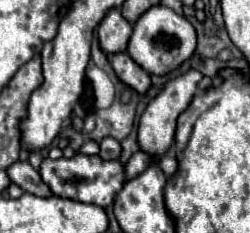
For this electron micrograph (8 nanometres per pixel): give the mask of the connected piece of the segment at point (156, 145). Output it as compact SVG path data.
M189 70L173 80L167 80L165 86L161 88L161 92L149 102L147 110L143 112L141 120L139 120L139 146L149 152L149 154L165 154L167 148L171 148L173 140L175 140L175 128L177 128L177 118L181 112L187 110L187 106L193 100L193 94L197 90L199 80L203 78L203 74L199 70Z

